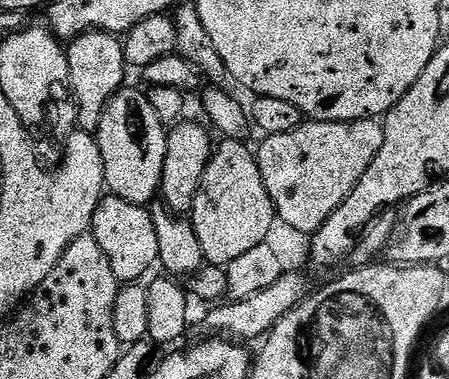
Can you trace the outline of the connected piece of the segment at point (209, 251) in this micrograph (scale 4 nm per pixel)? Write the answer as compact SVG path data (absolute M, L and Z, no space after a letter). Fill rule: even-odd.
M223 139L221 143L219 148L217 145L213 149L200 190L194 195L192 223L196 238L200 238L203 261L206 264L225 266L240 258L240 254L248 254L248 250L267 243L266 235L269 234L270 227L276 224L276 213L272 198L264 186L264 178L260 178L255 153L251 149L249 152L245 148L247 145L240 140Z

